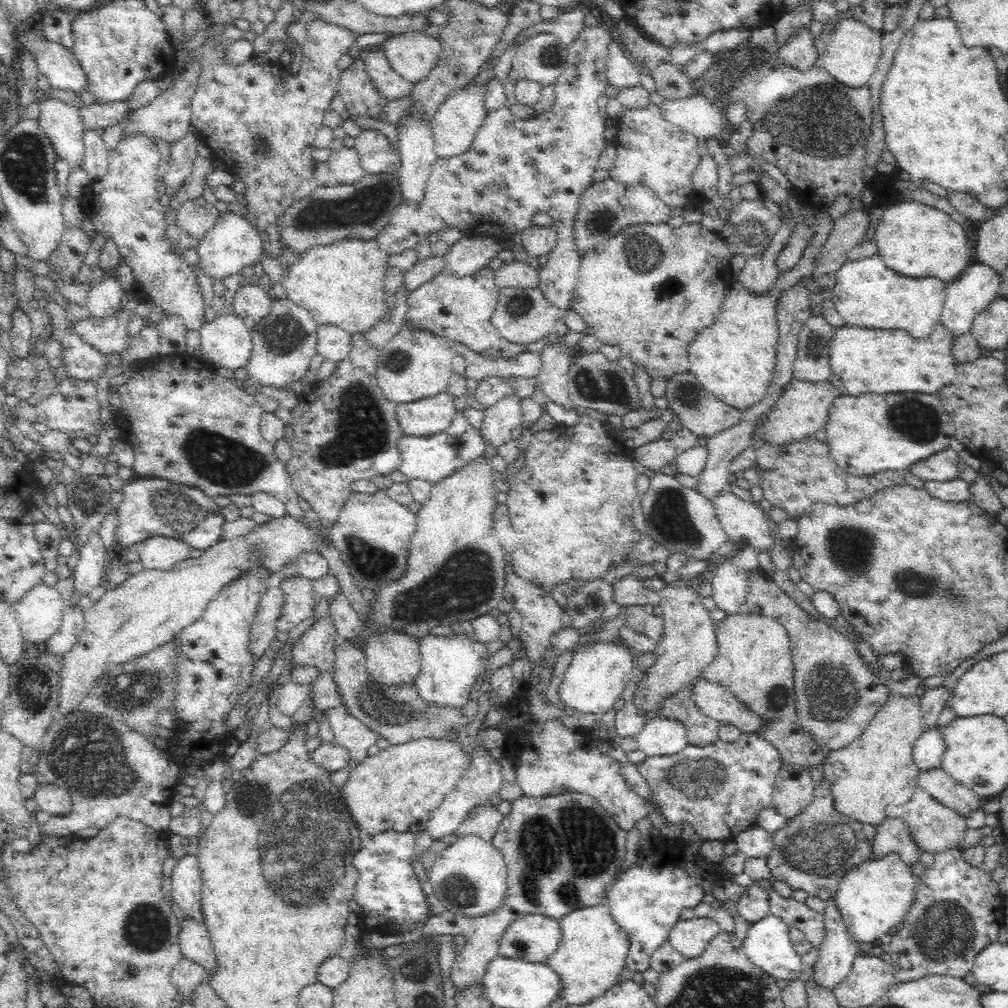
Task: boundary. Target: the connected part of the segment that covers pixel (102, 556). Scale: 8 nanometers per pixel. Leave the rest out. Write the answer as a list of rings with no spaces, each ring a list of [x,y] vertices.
[[[98,528],[92,529],[88,540],[80,549],[79,560],[73,572],[74,585],[80,596],[88,596],[100,585],[108,561],[104,539],[98,533]]]

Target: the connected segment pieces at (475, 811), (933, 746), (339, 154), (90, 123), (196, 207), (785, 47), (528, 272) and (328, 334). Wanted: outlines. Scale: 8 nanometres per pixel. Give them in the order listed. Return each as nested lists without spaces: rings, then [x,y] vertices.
[[[485,804],[472,808],[462,825],[455,830],[456,836],[463,838],[467,834],[475,834],[485,841],[492,842],[498,826],[504,821],[505,815],[497,806]]]
[[[938,726],[926,729],[914,744],[913,756],[921,771],[941,766],[946,752],[946,741]]]
[[[342,147],[331,151],[326,163],[340,185],[352,185],[365,175],[360,157],[354,147]]]
[[[127,101],[106,102],[104,104],[93,103],[90,106],[83,106],[79,109],[82,123],[85,130],[97,129],[114,126],[117,122],[127,118],[130,112]]]
[[[200,195],[199,197],[181,202],[177,208],[175,220],[182,230],[201,241],[214,226],[219,216],[220,213],[218,213],[216,205],[211,204]]]
[[[802,30],[802,32],[794,34],[776,52],[783,61],[782,64],[801,71],[810,68],[814,64],[818,64],[820,61],[814,45],[814,37],[808,30]]]
[[[513,260],[504,262],[498,270],[494,272],[498,288],[539,288],[539,275],[536,267],[524,261]]]
[[[320,325],[317,338],[317,354],[324,359],[340,363],[352,351],[353,336],[335,325]]]

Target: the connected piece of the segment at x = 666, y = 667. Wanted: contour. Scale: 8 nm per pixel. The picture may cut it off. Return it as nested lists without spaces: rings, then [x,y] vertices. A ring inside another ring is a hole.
[[[696,582],[666,583],[660,592],[662,608],[663,633],[657,642],[653,654],[656,656],[654,665],[640,675],[640,682],[636,686],[631,702],[644,709],[650,718],[658,716],[662,708],[661,698],[676,692],[698,679],[703,666],[710,664],[718,652],[718,639],[715,633],[715,622],[710,618],[710,611],[704,608],[702,598],[698,594]]]

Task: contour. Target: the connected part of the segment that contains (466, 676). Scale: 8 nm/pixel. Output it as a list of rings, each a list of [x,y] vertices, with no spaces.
[[[449,629],[442,632],[430,632],[419,639],[421,654],[421,669],[414,679],[418,696],[428,704],[435,704],[440,708],[462,710],[470,697],[470,688],[480,680],[484,668],[488,666],[490,654],[484,643],[471,636],[468,632]]]

